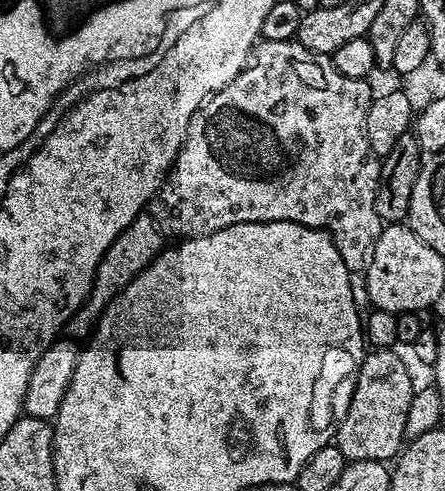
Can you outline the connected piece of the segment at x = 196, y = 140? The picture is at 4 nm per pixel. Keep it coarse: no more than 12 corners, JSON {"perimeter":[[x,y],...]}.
{"perimeter":[[261,40],[147,205],[178,241],[383,223],[368,79]]}

